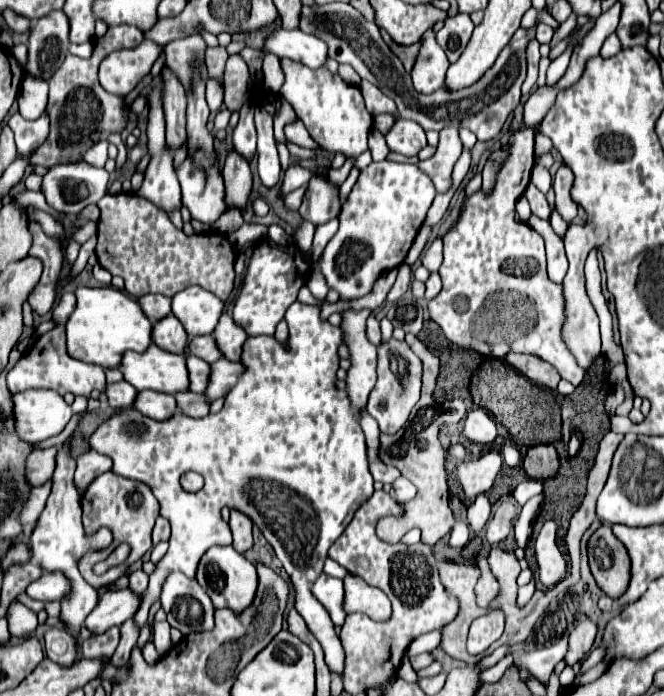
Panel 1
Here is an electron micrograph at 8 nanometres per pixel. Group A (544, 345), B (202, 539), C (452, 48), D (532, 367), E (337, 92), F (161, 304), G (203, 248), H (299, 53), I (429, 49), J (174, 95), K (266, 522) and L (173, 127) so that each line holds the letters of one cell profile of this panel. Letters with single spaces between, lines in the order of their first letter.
A
B K
C
D
E
F
G
H
I
J L

